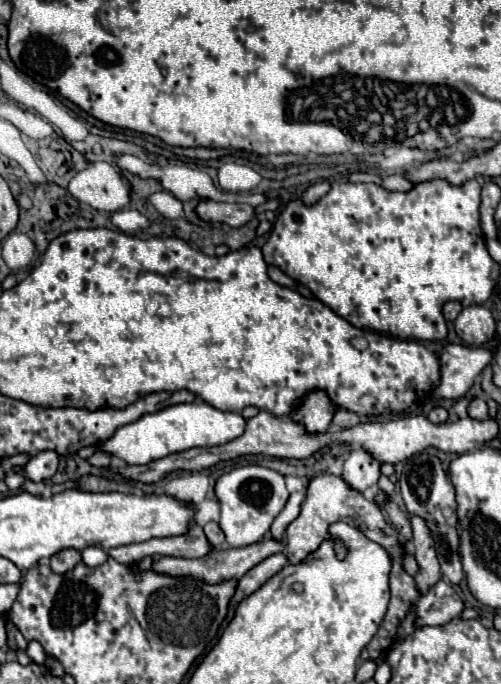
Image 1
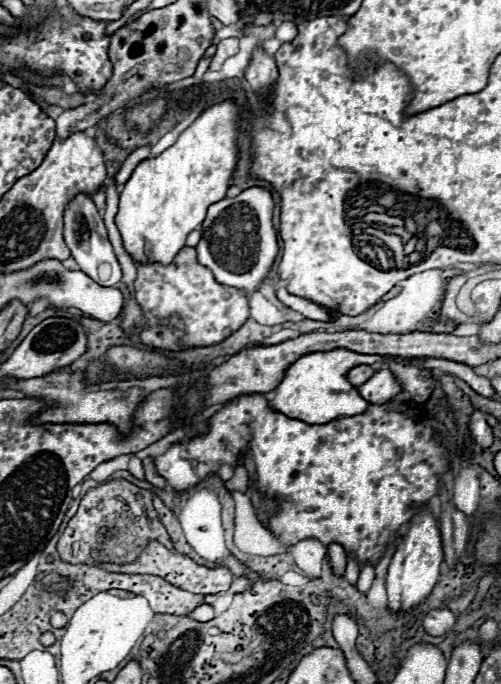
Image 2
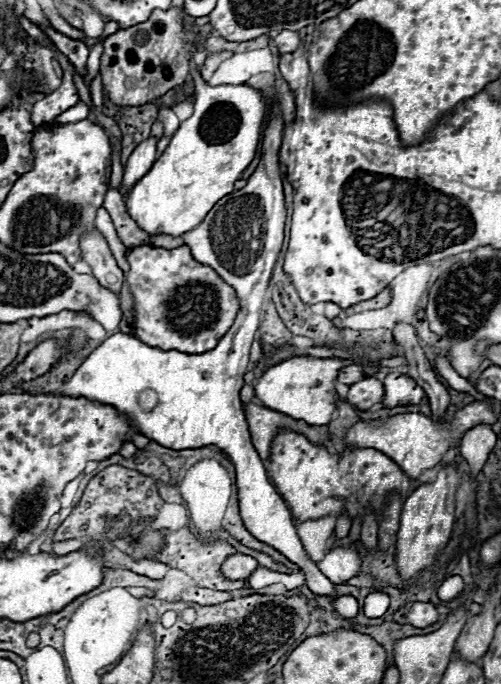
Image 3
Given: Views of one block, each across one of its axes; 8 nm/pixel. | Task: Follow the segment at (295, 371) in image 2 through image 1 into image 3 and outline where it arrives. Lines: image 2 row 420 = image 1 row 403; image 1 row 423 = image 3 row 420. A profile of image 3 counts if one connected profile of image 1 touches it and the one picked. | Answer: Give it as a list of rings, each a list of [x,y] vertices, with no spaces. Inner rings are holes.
[[[294,356],[276,366],[270,366],[254,382],[254,390],[256,390],[256,396],[270,410],[278,410],[286,416],[292,416],[294,420],[304,420],[310,426],[324,426],[332,420],[332,412],[336,410],[336,404],[340,400],[334,384],[336,384],[336,376],[338,376],[340,368],[344,368],[346,364],[354,364],[354,362],[340,360],[340,358]]]

